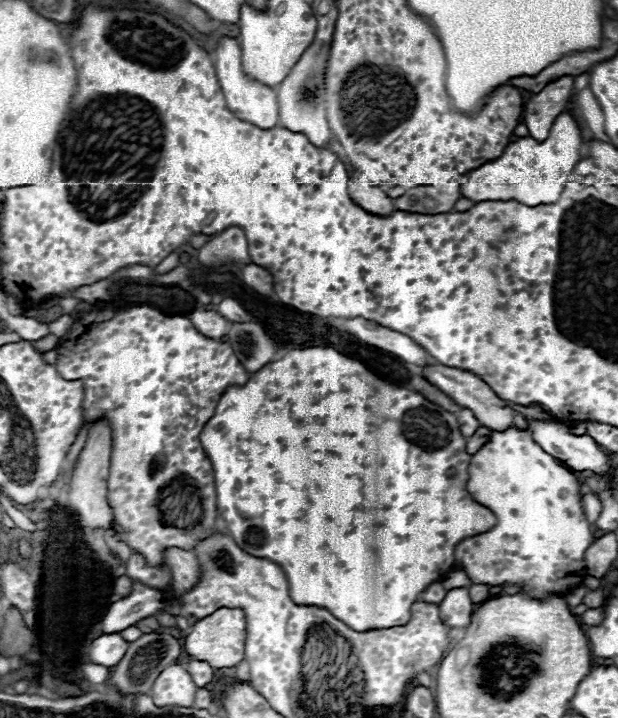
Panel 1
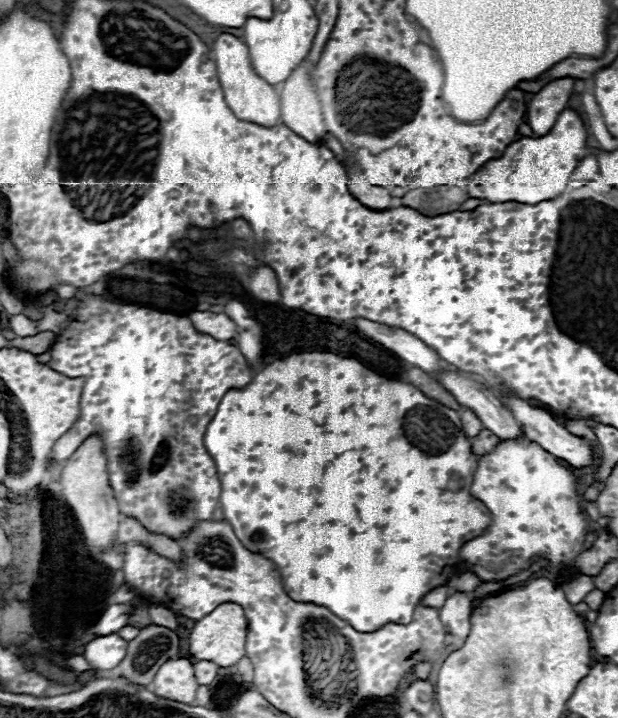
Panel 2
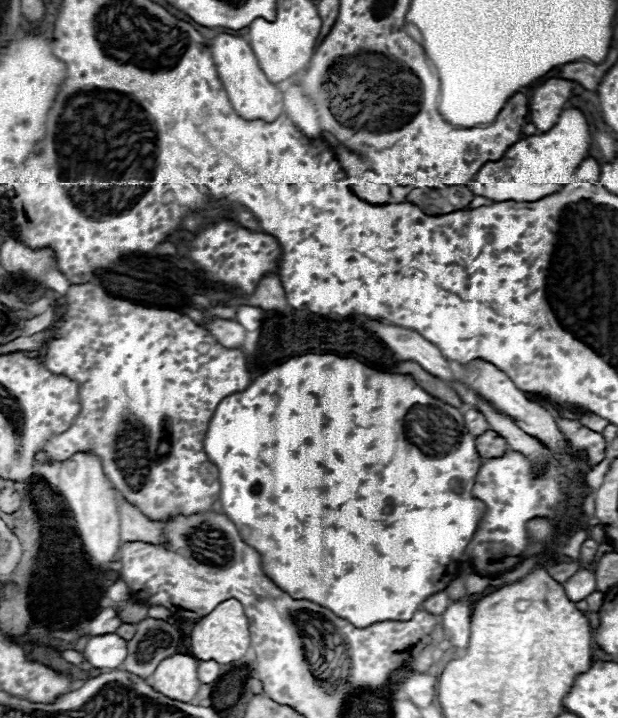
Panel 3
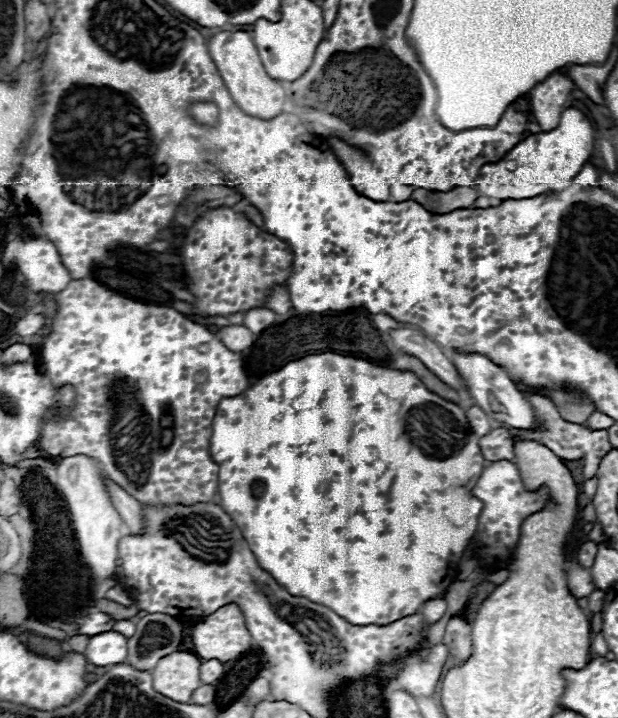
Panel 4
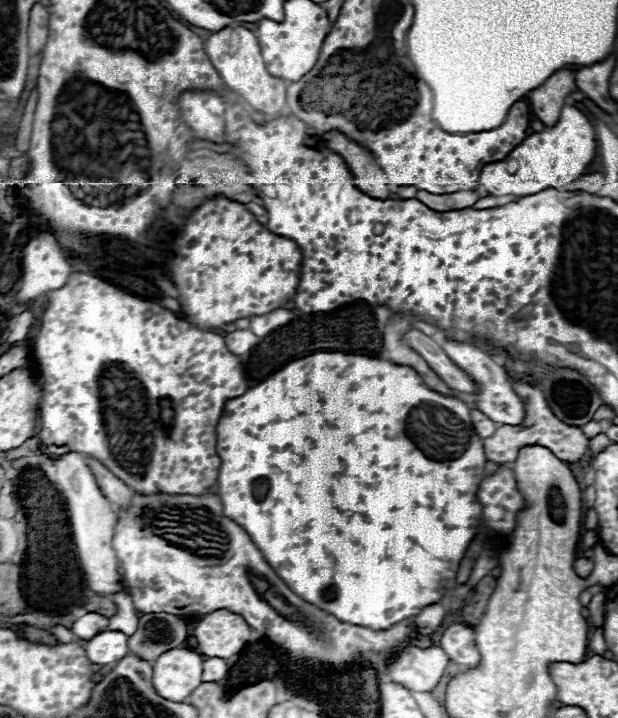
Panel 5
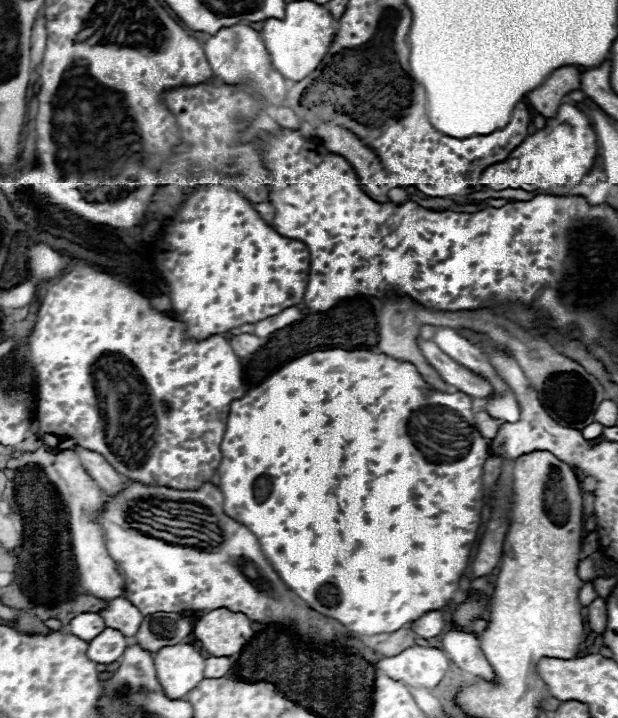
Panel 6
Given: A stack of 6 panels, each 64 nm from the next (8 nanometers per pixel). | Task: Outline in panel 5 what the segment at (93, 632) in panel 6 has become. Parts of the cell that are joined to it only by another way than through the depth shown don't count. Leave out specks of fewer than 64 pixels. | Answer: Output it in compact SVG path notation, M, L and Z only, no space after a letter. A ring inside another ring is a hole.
M88 612L84 614L82 618L78 618L74 624L72 624L72 632L76 638L80 640L92 640L96 634L104 632L108 628L108 618L102 616L102 614L96 614L96 612Z

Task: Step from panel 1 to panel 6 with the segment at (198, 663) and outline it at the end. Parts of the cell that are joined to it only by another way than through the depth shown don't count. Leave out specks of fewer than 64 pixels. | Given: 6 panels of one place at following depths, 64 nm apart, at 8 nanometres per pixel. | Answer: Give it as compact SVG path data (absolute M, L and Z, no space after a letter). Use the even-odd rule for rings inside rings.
M210 656L206 658L206 668L204 668L204 678L222 678L230 672L232 660L228 656Z

